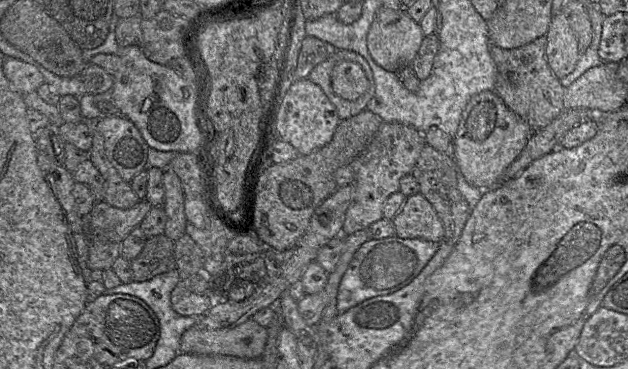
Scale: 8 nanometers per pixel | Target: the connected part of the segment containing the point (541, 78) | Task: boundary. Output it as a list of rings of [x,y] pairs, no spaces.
[[[546,36],[515,49],[503,49],[491,43],[490,53],[497,68],[494,91],[506,106],[529,124],[533,131],[552,123],[565,109],[565,90],[549,67]]]

